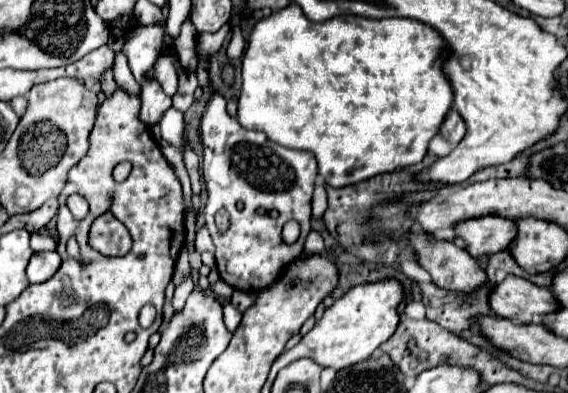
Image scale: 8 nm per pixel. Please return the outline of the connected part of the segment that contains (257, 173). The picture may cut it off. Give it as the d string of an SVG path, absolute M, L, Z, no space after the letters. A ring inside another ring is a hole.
M211 87L211 97L207 101L203 119L201 119L201 139L203 139L203 179L207 185L207 205L205 205L205 225L213 237L215 243L215 261L219 275L225 283L229 283L233 289L239 291L259 291L269 287L269 283L277 281L277 277L283 273L285 265L291 263L297 255L303 251L303 243L307 233L311 231L311 197L313 197L313 185L317 177L317 161L313 153L309 151L295 151L277 145L275 141L269 141L265 133L261 131L249 131L243 129L229 113L225 111L225 97ZM219 209L227 209L229 213L229 229L225 233L219 233L215 227L215 213ZM277 209L279 217L273 219L269 211ZM295 219L301 225L301 235L293 245L285 245L281 231L283 225Z

